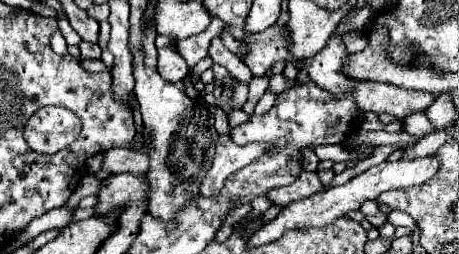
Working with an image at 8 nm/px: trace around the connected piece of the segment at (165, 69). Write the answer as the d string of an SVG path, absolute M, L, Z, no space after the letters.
M172 48L158 50L158 72L164 80L180 82L180 80L184 80L188 70L190 68L188 68L186 60L176 50L172 50Z

